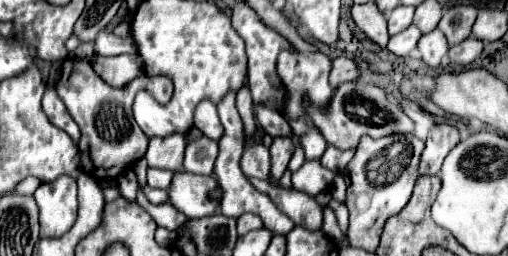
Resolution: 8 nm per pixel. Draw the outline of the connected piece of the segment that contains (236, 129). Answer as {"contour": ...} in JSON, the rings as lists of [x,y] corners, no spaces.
{"contour":[[[226,94],[226,98],[222,98],[222,102],[218,104],[218,116],[220,116],[220,122],[224,126],[224,134],[218,140],[220,152],[218,152],[218,160],[216,160],[216,168],[214,168],[214,178],[218,180],[218,184],[222,188],[222,194],[224,194],[220,210],[222,210],[224,216],[232,216],[232,218],[238,218],[246,212],[252,212],[252,214],[262,218],[264,228],[268,228],[272,234],[286,236],[294,228],[294,222],[286,214],[282,214],[266,194],[260,194],[240,170],[240,158],[242,150],[246,146],[246,134],[244,134],[244,122],[242,122],[234,102],[236,102],[236,94]]]}

